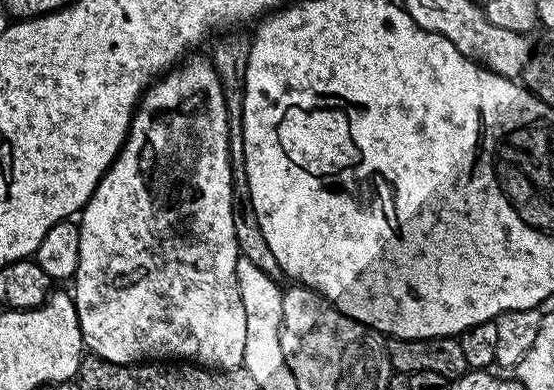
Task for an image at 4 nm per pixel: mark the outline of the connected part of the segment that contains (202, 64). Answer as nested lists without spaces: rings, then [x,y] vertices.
[[[186,58],[180,65],[164,72],[163,77],[149,84],[129,122],[129,135],[117,154],[113,166],[99,181],[95,193],[79,212],[79,265],[71,280],[71,296],[82,331],[82,341],[92,354],[112,363],[136,365],[146,361],[188,361],[219,371],[238,370],[245,362],[247,349],[247,313],[239,297],[237,261],[233,220],[233,166],[229,152],[229,114],[225,104],[225,85],[216,66],[208,58]]]

